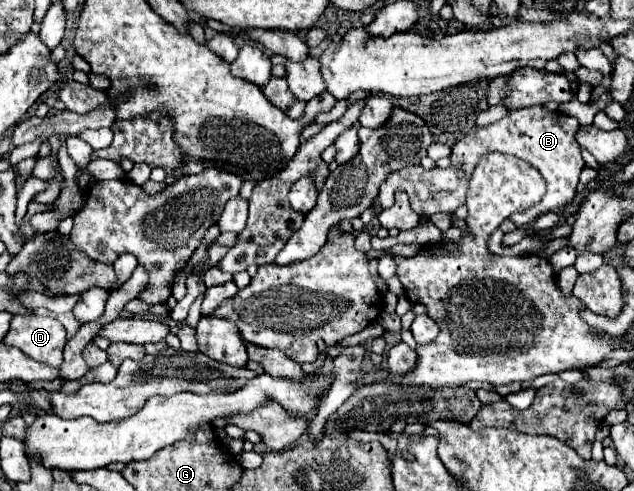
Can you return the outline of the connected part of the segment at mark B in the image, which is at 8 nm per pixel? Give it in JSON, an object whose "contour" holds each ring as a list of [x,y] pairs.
{"contour":[[[540,105],[528,107],[528,109],[514,109],[508,113],[508,117],[504,117],[492,125],[472,127],[468,131],[468,135],[464,135],[452,147],[450,167],[446,167],[446,169],[434,167],[430,171],[422,169],[422,165],[404,167],[390,173],[387,177],[388,183],[396,185],[394,187],[396,191],[401,189],[408,193],[412,209],[420,217],[432,217],[436,213],[454,213],[460,205],[464,205],[466,185],[468,185],[470,175],[472,175],[476,163],[480,161],[480,157],[486,153],[492,153],[492,151],[510,153],[510,155],[516,155],[516,157],[528,161],[530,165],[534,165],[548,181],[548,191],[546,191],[542,203],[538,203],[536,207],[532,207],[528,211],[522,211],[522,213],[516,213],[510,217],[518,227],[522,227],[522,225],[532,223],[536,217],[540,217],[548,211],[562,209],[576,195],[578,177],[580,177],[580,171],[584,169],[580,145],[574,139],[578,127],[580,127],[578,119],[568,117],[564,113],[552,113]]]}

